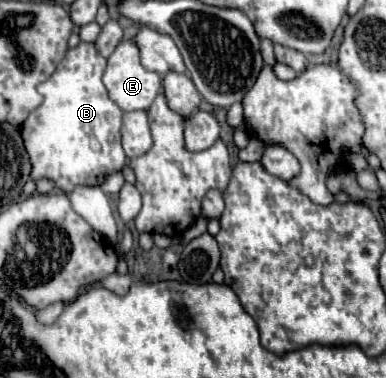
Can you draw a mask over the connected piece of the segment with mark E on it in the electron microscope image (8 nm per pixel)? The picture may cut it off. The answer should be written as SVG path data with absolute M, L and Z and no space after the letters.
M123 40L115 48L115 52L109 56L109 64L107 64L103 82L109 90L111 100L115 100L115 104L119 104L119 108L123 108L125 112L129 112L129 110L147 110L153 104L159 90L161 90L161 76L157 72L147 70L141 64L139 48L133 40Z

